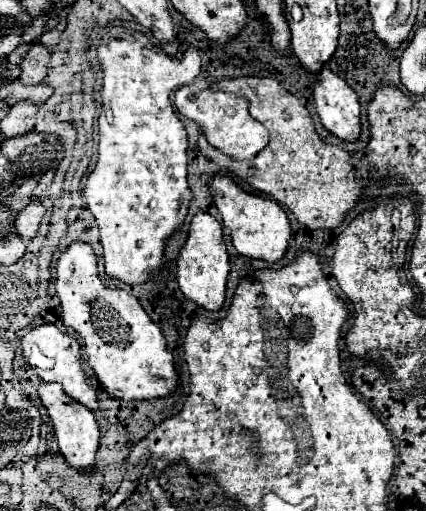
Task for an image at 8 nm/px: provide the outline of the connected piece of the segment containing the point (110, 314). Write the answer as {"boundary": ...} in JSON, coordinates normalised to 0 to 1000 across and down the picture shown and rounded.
{"boundary":[[[171,476],[143,495],[134,511],[129,566],[148,605],[143,628],[190,659],[204,710],[228,730],[232,750],[256,777],[336,785],[406,773],[420,753],[420,734],[383,648],[350,624],[308,573],[242,558],[228,530],[228,499],[214,479]]]}

